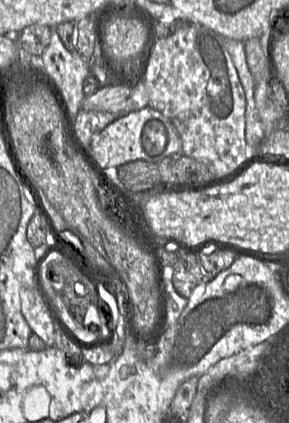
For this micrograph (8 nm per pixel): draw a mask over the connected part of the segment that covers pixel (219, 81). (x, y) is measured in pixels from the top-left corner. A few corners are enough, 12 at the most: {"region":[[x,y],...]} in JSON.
{"region":[[224,37],[157,39],[143,80],[182,154],[235,176],[246,99]]}

